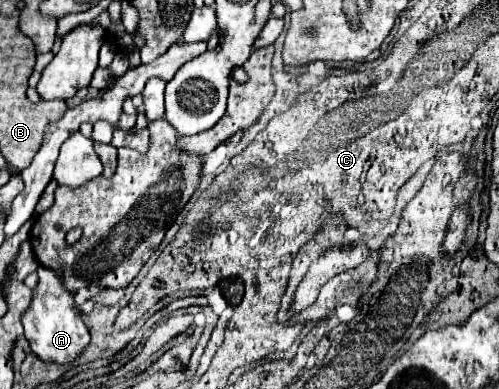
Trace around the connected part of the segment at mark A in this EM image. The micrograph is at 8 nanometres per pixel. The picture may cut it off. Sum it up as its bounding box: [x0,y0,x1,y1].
[22,266,90,364]

